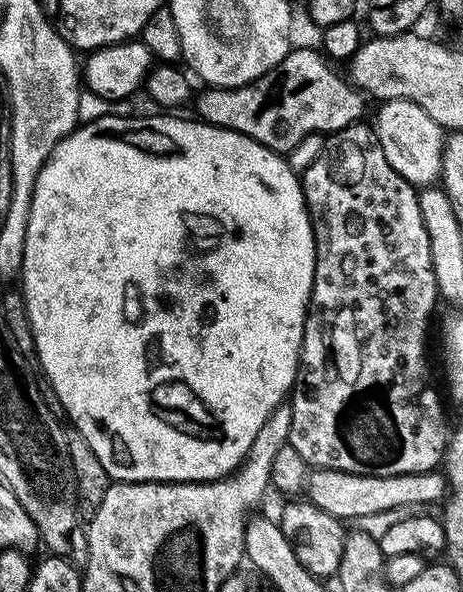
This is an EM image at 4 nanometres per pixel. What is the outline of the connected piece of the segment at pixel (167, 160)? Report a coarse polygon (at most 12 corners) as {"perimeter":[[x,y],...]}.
{"perimeter":[[105,115],[19,290],[126,483],[240,467],[301,366],[298,172]]}

